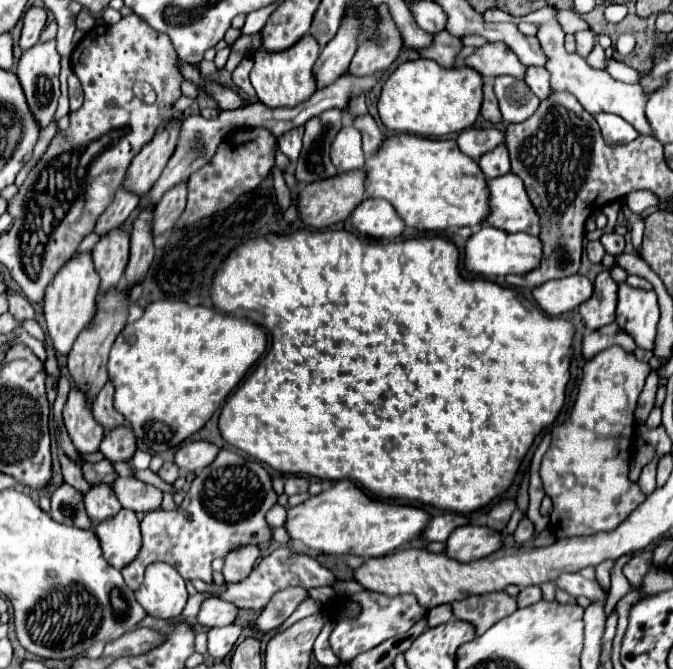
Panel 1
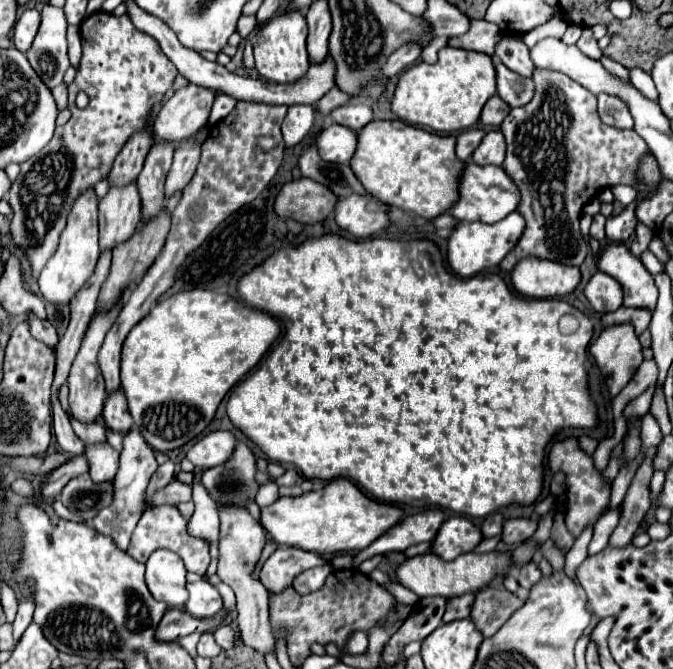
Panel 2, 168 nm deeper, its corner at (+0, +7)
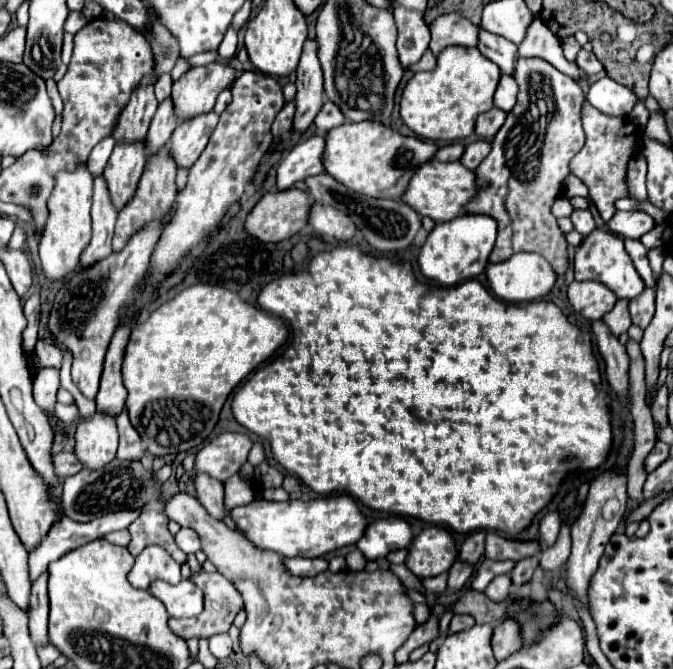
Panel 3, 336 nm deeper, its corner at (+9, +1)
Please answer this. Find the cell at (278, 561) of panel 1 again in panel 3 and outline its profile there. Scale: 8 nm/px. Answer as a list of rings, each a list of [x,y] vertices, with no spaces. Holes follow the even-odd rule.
[[[294,557],[294,559],[284,559],[282,563],[284,563],[286,571],[294,577],[314,577],[314,575],[326,571],[326,567],[328,567],[326,559],[300,559],[300,557]]]

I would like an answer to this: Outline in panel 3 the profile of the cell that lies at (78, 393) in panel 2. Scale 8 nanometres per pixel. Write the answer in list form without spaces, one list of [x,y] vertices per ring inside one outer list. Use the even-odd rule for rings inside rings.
[[[152,221],[148,227],[140,229],[120,253],[112,253],[106,261],[100,261],[90,269],[78,267],[74,277],[70,277],[70,281],[66,281],[56,293],[48,325],[56,341],[64,343],[64,347],[72,351],[72,381],[86,399],[96,399],[102,361],[118,325],[118,309],[134,297],[134,285],[138,285],[138,281],[142,281],[142,273],[146,273],[146,265],[150,263],[150,253],[154,249],[154,241],[158,241],[162,225],[166,225],[166,221]]]

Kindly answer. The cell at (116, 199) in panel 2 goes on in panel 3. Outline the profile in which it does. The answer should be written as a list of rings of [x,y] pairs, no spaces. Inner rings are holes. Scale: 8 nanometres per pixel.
[[[144,143],[142,145],[116,145],[112,155],[110,155],[110,161],[104,169],[108,195],[110,195],[110,201],[116,207],[116,211],[122,211],[138,189],[138,181],[142,177],[144,165],[146,165],[146,153],[142,153],[142,149],[144,149]]]

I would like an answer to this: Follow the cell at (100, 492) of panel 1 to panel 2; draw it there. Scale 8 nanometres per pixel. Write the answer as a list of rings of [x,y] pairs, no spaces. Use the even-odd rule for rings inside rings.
[[[105,441],[105,443],[91,443],[85,445],[83,453],[89,461],[89,475],[93,481],[111,481],[119,469],[119,453]]]

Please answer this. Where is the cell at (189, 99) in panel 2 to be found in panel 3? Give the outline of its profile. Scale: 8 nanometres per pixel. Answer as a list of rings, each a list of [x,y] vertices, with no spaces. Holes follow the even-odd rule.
[[[214,61],[204,67],[192,67],[172,85],[174,115],[178,121],[198,117],[212,111],[216,97],[234,79],[234,69],[224,61]]]

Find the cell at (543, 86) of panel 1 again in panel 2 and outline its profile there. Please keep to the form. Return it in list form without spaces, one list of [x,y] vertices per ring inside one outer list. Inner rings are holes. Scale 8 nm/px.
[[[505,35],[501,39],[501,43],[495,47],[495,57],[501,59],[503,65],[507,65],[511,71],[523,75],[523,77],[531,77],[533,75],[533,61],[529,57],[529,49],[527,45],[511,35]]]

